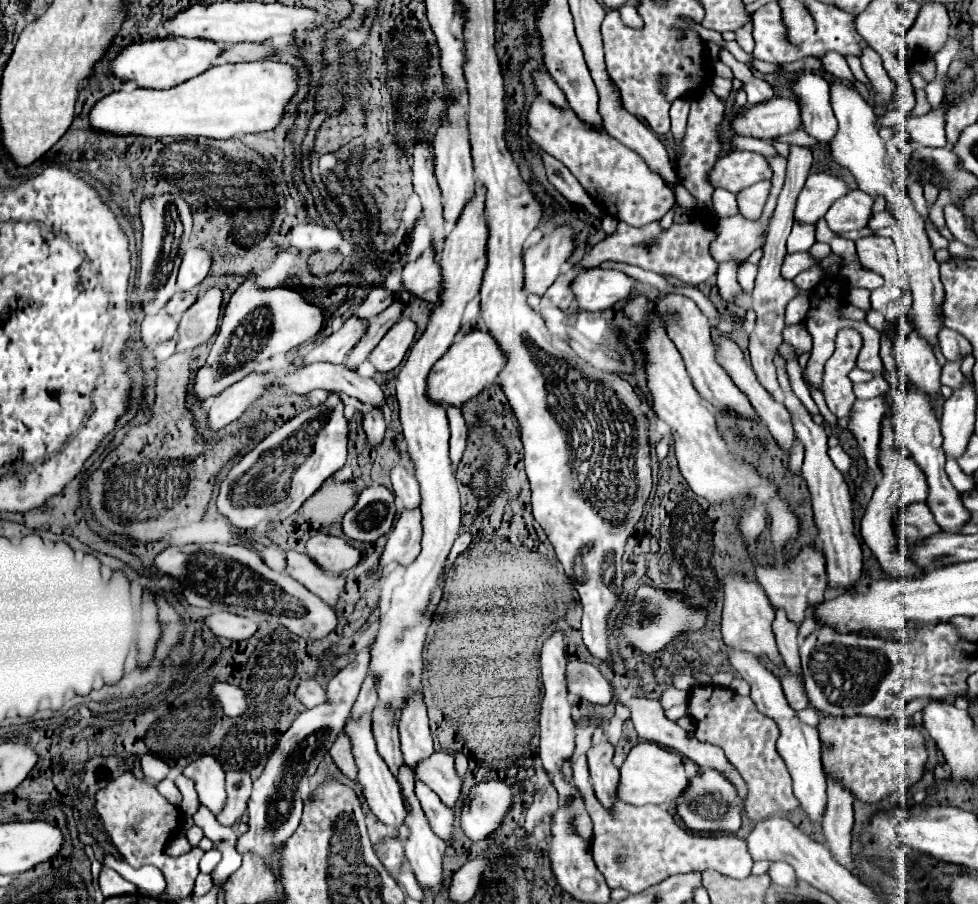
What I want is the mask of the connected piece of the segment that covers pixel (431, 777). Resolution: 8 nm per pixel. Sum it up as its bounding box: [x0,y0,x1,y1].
[414,752,462,806]

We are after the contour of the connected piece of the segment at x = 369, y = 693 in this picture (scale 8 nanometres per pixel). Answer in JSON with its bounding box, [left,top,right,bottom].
[352,672,378,716]

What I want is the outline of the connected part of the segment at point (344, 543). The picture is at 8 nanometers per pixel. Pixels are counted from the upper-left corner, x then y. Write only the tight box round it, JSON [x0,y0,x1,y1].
[306,534,360,574]

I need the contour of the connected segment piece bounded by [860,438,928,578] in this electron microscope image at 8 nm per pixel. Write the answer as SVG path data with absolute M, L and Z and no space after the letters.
M880 438L880 482L874 490L874 496L868 504L866 516L862 518L862 538L864 542L870 546L870 550L874 552L874 556L878 558L882 570L886 574L894 574L900 572L900 576L912 576L914 572L914 562L908 556L908 544L906 540L896 532L894 522L896 516L902 508L906 508L912 502L926 502L928 498L928 482L924 472L920 472L920 466L906 454L902 454L896 444L894 438Z

